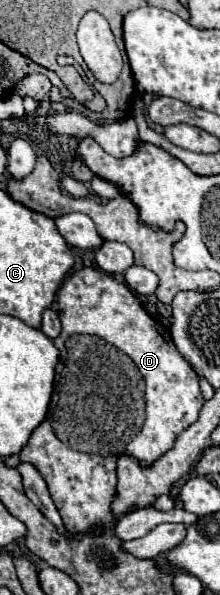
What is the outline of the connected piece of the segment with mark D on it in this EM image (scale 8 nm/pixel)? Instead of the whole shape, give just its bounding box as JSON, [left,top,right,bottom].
[20,267,204,533]

